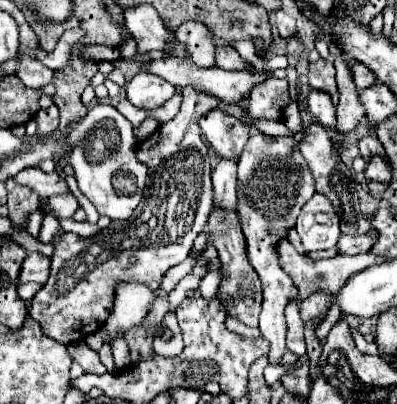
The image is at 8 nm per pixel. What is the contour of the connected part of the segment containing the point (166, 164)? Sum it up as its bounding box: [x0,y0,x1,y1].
[28,87,220,343]

